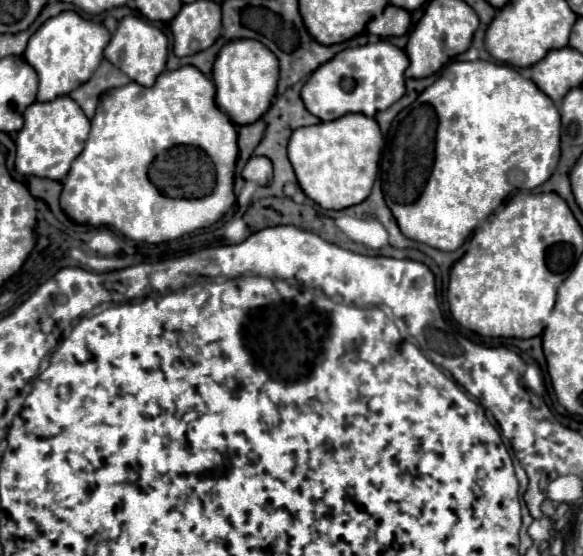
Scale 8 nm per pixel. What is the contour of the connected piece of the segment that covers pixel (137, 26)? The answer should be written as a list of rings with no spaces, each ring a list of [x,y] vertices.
[[[126,16],[120,20],[116,32],[112,34],[110,44],[104,50],[104,58],[110,60],[116,68],[124,70],[132,82],[138,82],[140,86],[152,86],[158,78],[158,74],[166,66],[166,54],[168,54],[168,38],[152,24],[138,16]]]

